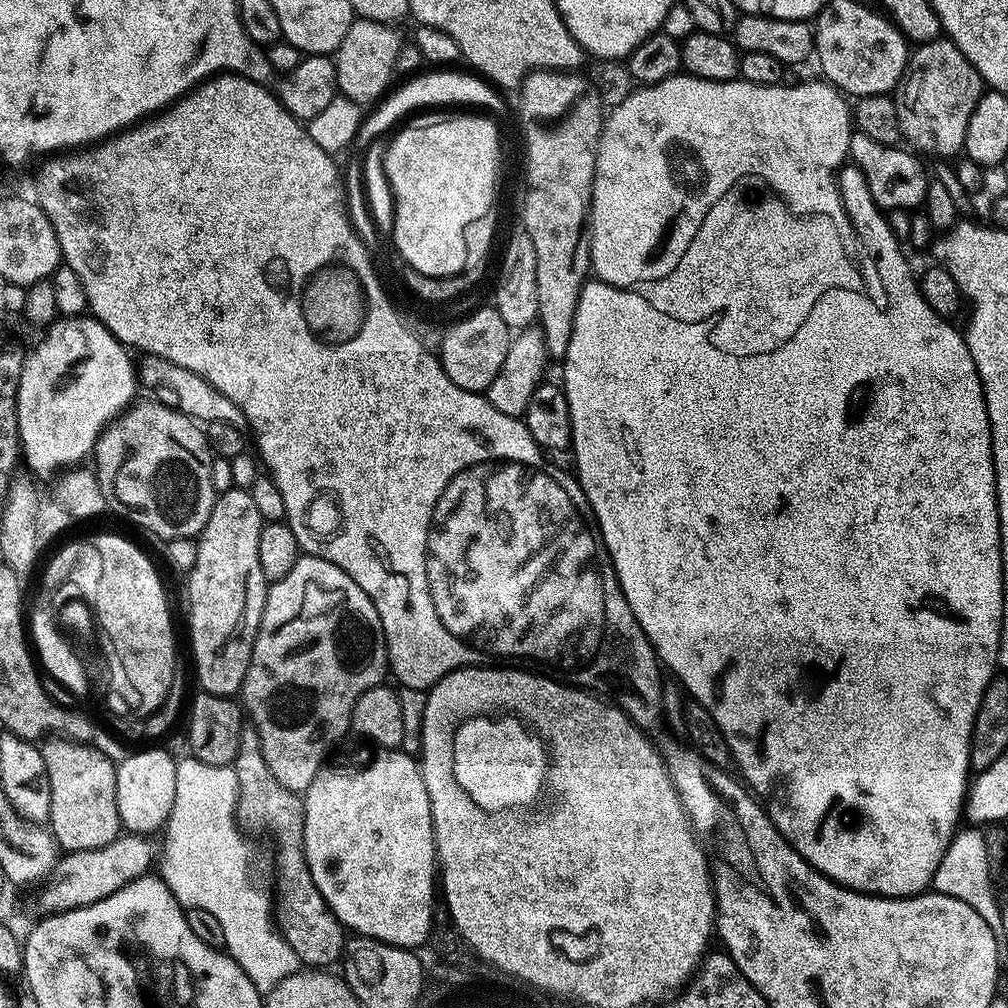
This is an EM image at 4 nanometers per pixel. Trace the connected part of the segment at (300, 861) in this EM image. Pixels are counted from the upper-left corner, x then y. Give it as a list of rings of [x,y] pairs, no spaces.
[[[245,738],[240,741],[240,752],[236,756],[234,767],[238,774],[241,797],[245,801],[252,800],[253,806],[268,819],[269,826],[276,831],[276,836],[280,839],[280,892],[284,895],[283,931],[303,965],[311,966],[316,970],[323,969],[325,966],[332,966],[328,964],[334,963],[335,960],[337,963],[341,959],[346,939],[346,929],[341,924],[340,919],[333,914],[326,898],[322,898],[322,894],[310,874],[308,864],[304,860],[304,802],[301,793],[291,792],[289,788],[282,786],[282,782],[278,782],[278,778],[274,776],[270,766],[267,765],[263,750],[260,748],[259,739]]]

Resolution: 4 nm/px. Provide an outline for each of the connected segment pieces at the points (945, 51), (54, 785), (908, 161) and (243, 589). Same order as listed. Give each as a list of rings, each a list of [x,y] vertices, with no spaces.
[[[951,38],[919,45],[908,57],[906,75],[898,88],[896,109],[903,139],[913,140],[928,152],[955,157],[963,149],[970,114],[974,114],[974,106],[978,106],[985,91],[985,82],[975,65]]]
[[[49,739],[42,751],[50,782],[50,814],[46,824],[57,845],[70,853],[114,842],[122,832],[116,801],[116,764],[91,745],[75,744],[72,740]]]
[[[853,131],[848,154],[851,163],[856,164],[864,174],[872,194],[871,203],[881,210],[888,208],[919,209],[927,198],[930,176],[924,173],[920,160],[903,152],[900,146],[882,145],[868,137],[865,132]]]
[[[234,486],[219,493],[210,510],[210,518],[198,537],[196,565],[186,576],[188,624],[192,627],[192,656],[196,659],[196,676],[200,679],[199,687],[215,696],[235,697],[243,689],[246,670],[252,661],[254,642],[270,587],[258,562],[258,534],[264,529],[265,523],[249,489]]]

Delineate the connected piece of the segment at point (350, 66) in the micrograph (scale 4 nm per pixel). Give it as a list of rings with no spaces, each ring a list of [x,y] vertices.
[[[353,19],[350,30],[346,30],[346,38],[342,38],[340,47],[334,53],[339,95],[353,104],[372,106],[389,91],[388,83],[394,80],[396,71],[394,58],[398,58],[402,43],[402,37],[396,31],[395,27],[373,20]]]

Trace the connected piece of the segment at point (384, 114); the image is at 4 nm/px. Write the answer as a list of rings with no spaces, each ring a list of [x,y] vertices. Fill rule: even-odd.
[[[428,70],[428,73],[425,71],[423,74],[416,74],[405,79],[401,83],[404,85],[397,92],[395,90],[389,91],[365,115],[364,123],[360,126],[360,132],[356,135],[355,147],[360,150],[366,149],[368,144],[381,139],[387,128],[393,127],[392,129],[395,129],[401,123],[399,120],[407,112],[414,111],[415,108],[444,108],[447,104],[469,104],[472,107],[469,109],[472,110],[487,110],[489,113],[503,110],[504,100],[500,97],[503,95],[489,81],[468,70],[463,70],[464,72],[452,71],[456,70]],[[484,108],[489,108],[489,110]]]

